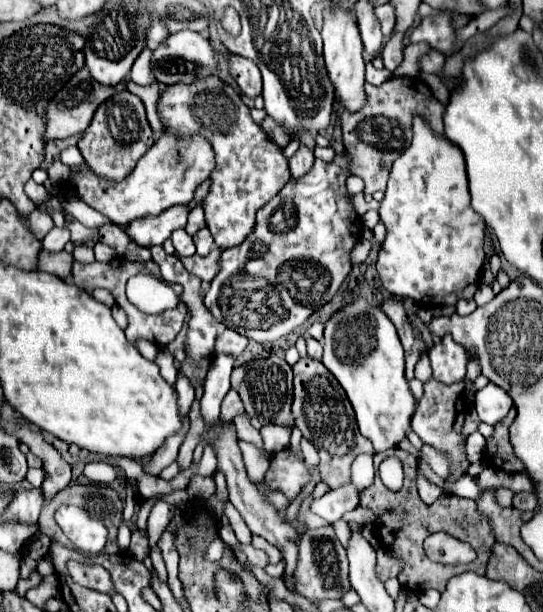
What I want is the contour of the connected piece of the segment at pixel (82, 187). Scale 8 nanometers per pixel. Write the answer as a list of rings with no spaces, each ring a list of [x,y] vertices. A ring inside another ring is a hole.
[[[165,132],[153,144],[153,148],[137,162],[135,170],[121,182],[107,180],[97,172],[93,172],[87,164],[81,164],[71,168],[71,176],[65,182],[65,188],[73,190],[85,204],[111,218],[115,224],[127,226],[137,218],[159,216],[159,212],[165,212],[171,206],[189,204],[193,200],[197,184],[207,180],[213,168],[215,168],[213,148],[211,144],[207,144],[207,140],[197,136],[189,140],[179,140],[169,132]],[[181,148],[189,148],[189,158],[179,158]]]

